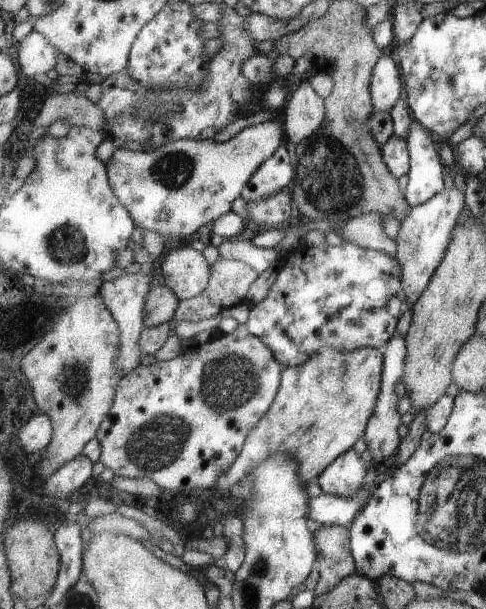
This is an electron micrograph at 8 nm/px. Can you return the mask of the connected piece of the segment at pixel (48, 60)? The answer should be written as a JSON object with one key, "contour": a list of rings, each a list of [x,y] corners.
{"contour":[[[34,31],[17,44],[18,62],[21,72],[30,78],[46,74],[58,66],[59,50],[42,34]]]}

